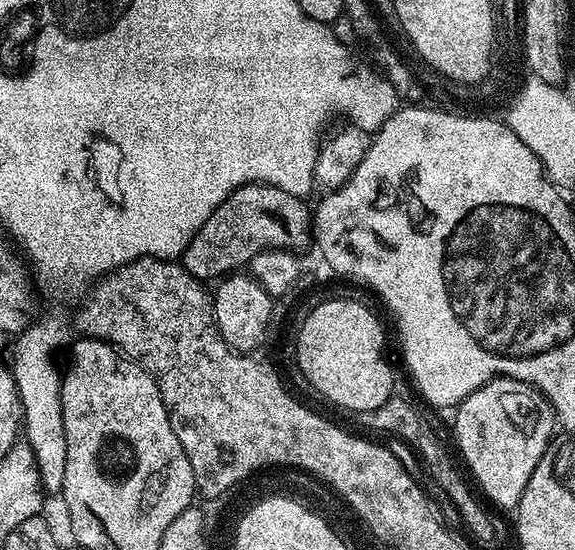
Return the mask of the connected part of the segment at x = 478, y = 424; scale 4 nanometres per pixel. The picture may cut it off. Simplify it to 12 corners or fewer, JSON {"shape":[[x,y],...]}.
{"shape":[[491,379],[453,434],[481,490],[516,508],[547,453],[553,405]]}

